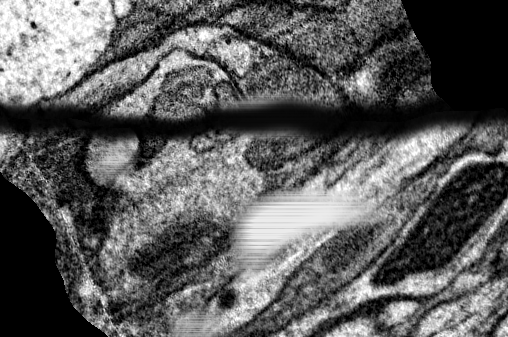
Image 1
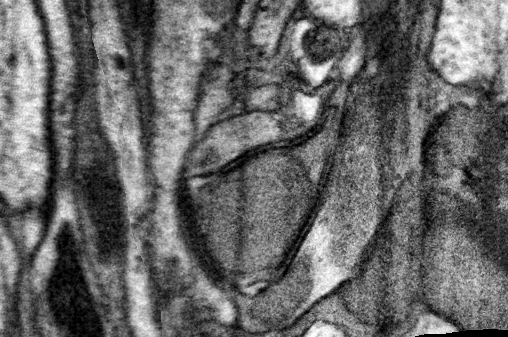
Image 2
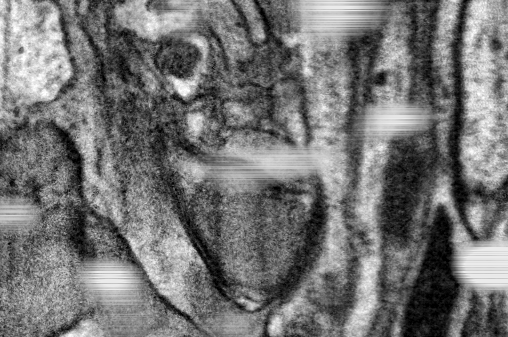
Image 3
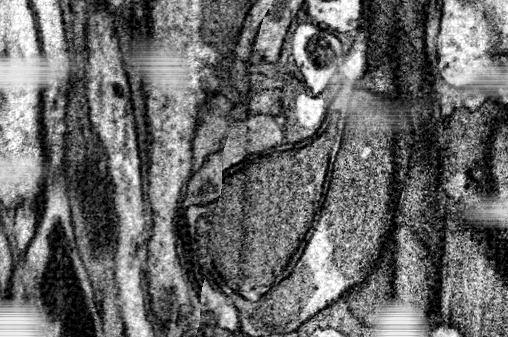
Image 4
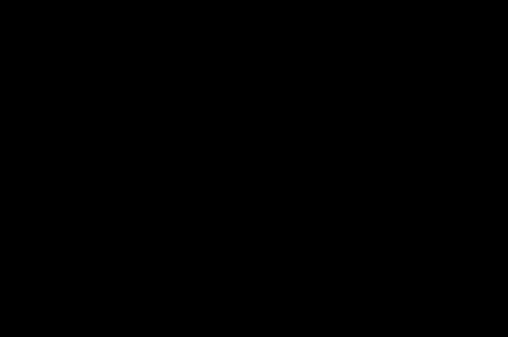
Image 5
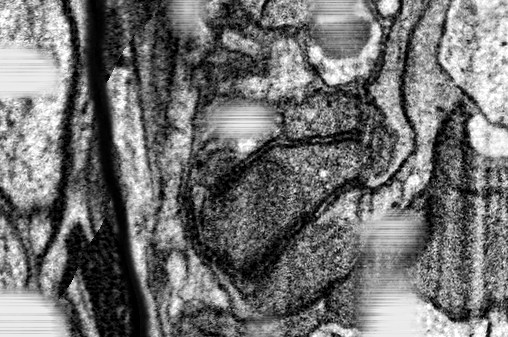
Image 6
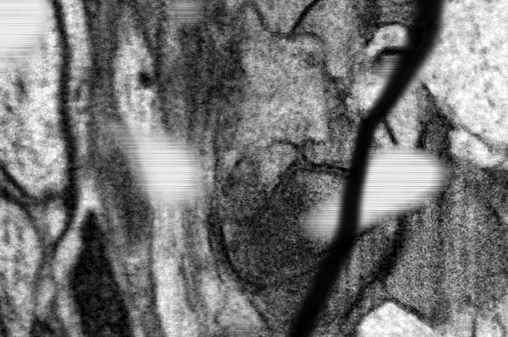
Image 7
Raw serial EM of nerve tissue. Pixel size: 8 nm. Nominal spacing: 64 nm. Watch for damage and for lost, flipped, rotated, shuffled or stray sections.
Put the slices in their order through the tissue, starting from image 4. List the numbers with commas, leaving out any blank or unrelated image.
4, 2, 3, 6, 7, 1

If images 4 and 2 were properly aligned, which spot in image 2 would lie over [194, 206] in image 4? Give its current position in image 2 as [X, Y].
[193, 177]

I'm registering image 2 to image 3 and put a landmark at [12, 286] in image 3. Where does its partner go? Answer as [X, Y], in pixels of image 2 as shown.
[492, 270]

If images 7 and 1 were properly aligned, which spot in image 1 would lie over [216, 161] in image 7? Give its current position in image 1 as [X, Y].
[270, 189]

